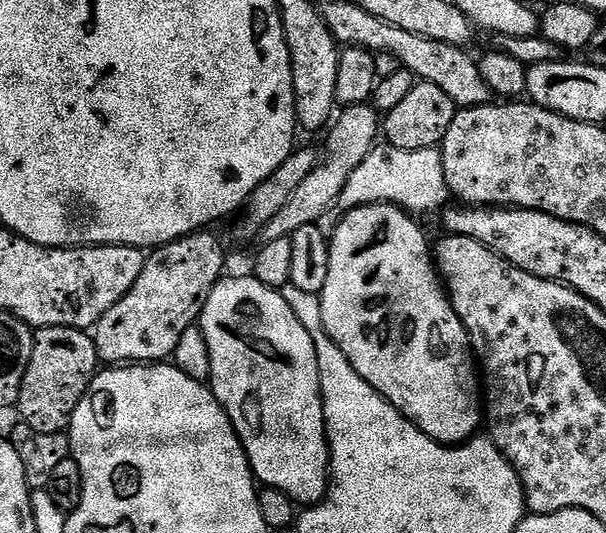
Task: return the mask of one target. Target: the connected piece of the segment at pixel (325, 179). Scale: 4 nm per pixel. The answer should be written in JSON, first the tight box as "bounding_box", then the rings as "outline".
{"bounding_box":[260,103,380,241],"outline":[[[369,103],[352,104],[343,107],[341,112],[337,117],[338,125],[336,120],[333,127],[325,133],[326,152],[324,148],[324,155],[318,168],[312,174],[308,174],[308,178],[304,178],[304,182],[300,182],[296,190],[292,190],[292,198],[288,198],[288,203],[280,209],[276,218],[272,218],[268,226],[264,226],[264,230],[260,233],[263,241],[285,240],[296,234],[296,230],[301,230],[303,226],[317,224],[320,216],[340,198],[341,191],[344,190],[352,172],[357,170],[357,167],[364,162],[364,158],[367,158],[369,152],[379,143],[380,113],[377,108]]]}

